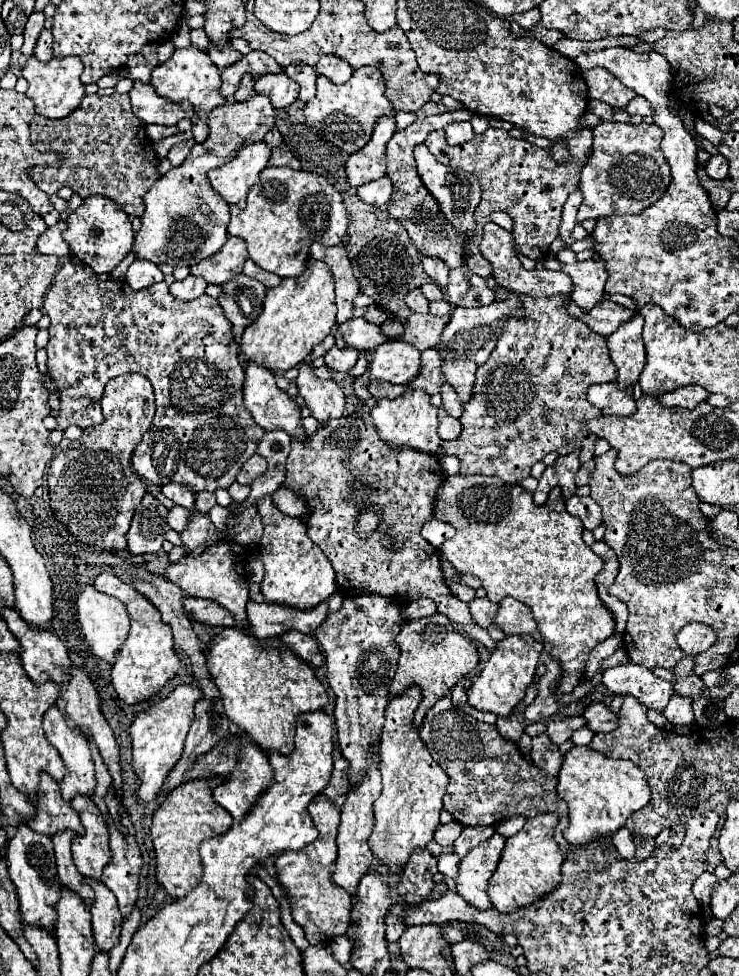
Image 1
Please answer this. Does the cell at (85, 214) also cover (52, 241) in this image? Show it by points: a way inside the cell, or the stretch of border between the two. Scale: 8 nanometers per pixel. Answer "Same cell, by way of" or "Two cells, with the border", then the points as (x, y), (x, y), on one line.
Two cells, with the border (66, 220), (67, 229), (62, 233), (62, 237), (70, 246), (71, 254)

